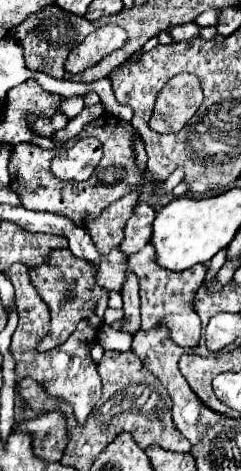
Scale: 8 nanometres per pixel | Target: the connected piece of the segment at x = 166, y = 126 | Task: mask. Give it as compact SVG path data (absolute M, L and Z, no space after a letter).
M177 74L165 84L157 96L151 116L155 132L179 132L203 102L203 92L197 76Z

